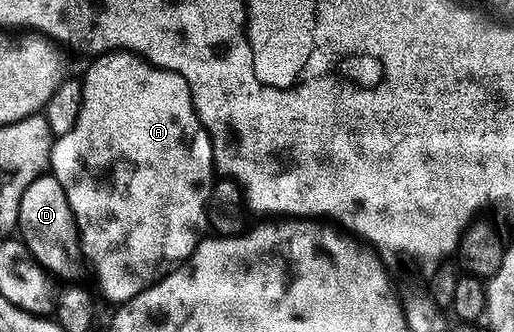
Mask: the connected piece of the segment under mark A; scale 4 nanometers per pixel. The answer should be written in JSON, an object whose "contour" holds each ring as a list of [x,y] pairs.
{"contour":[[[105,51],[94,56],[95,59],[87,67],[87,72],[81,75],[83,84],[83,100],[81,113],[77,113],[77,121],[69,133],[58,136],[51,144],[50,174],[55,176],[61,189],[65,189],[65,197],[69,197],[71,212],[75,223],[79,226],[81,251],[95,269],[99,277],[99,287],[111,305],[127,303],[137,293],[152,287],[156,281],[163,278],[172,267],[191,254],[192,248],[199,242],[201,236],[208,230],[207,197],[213,186],[213,139],[201,125],[195,112],[193,97],[189,93],[189,85],[181,73],[166,71],[163,67],[155,67],[142,55],[134,51]]]}

